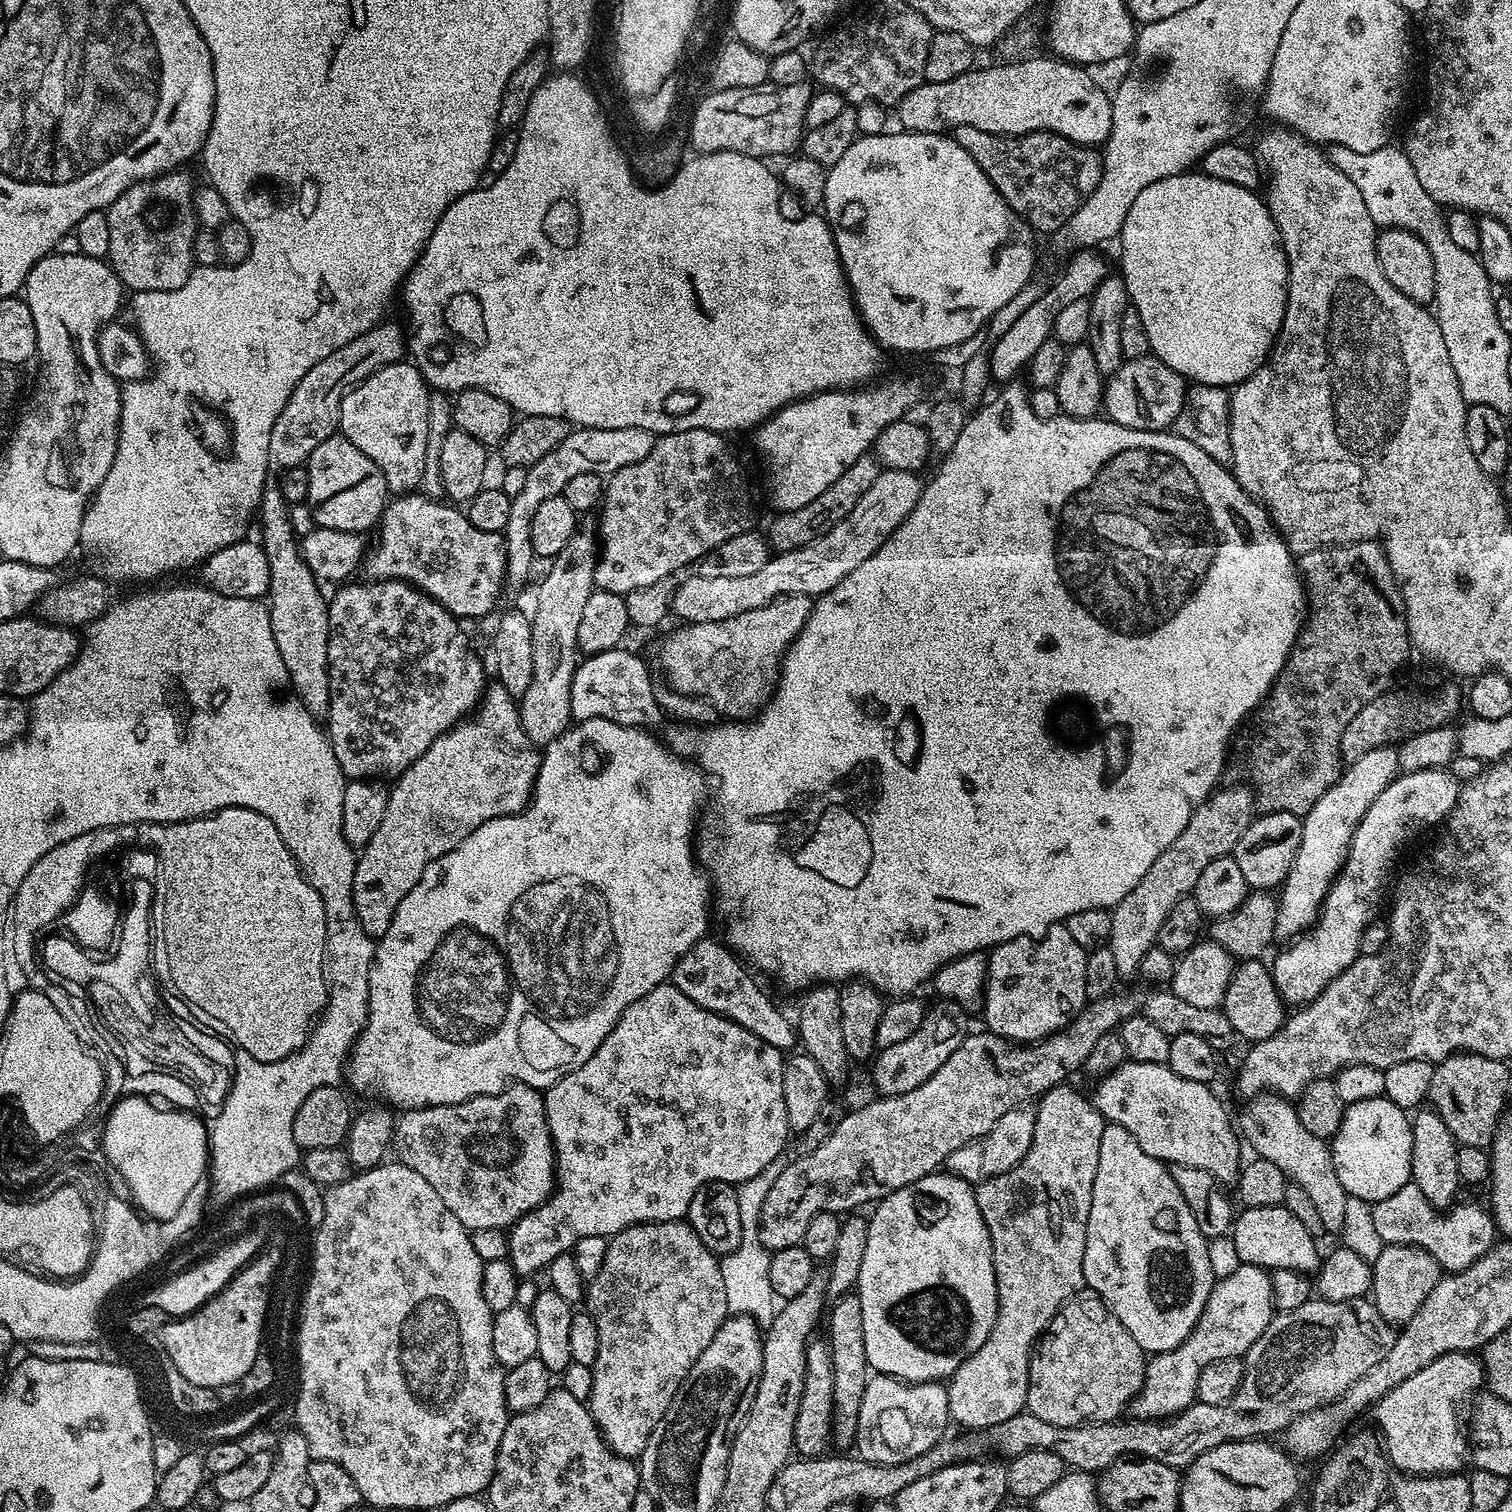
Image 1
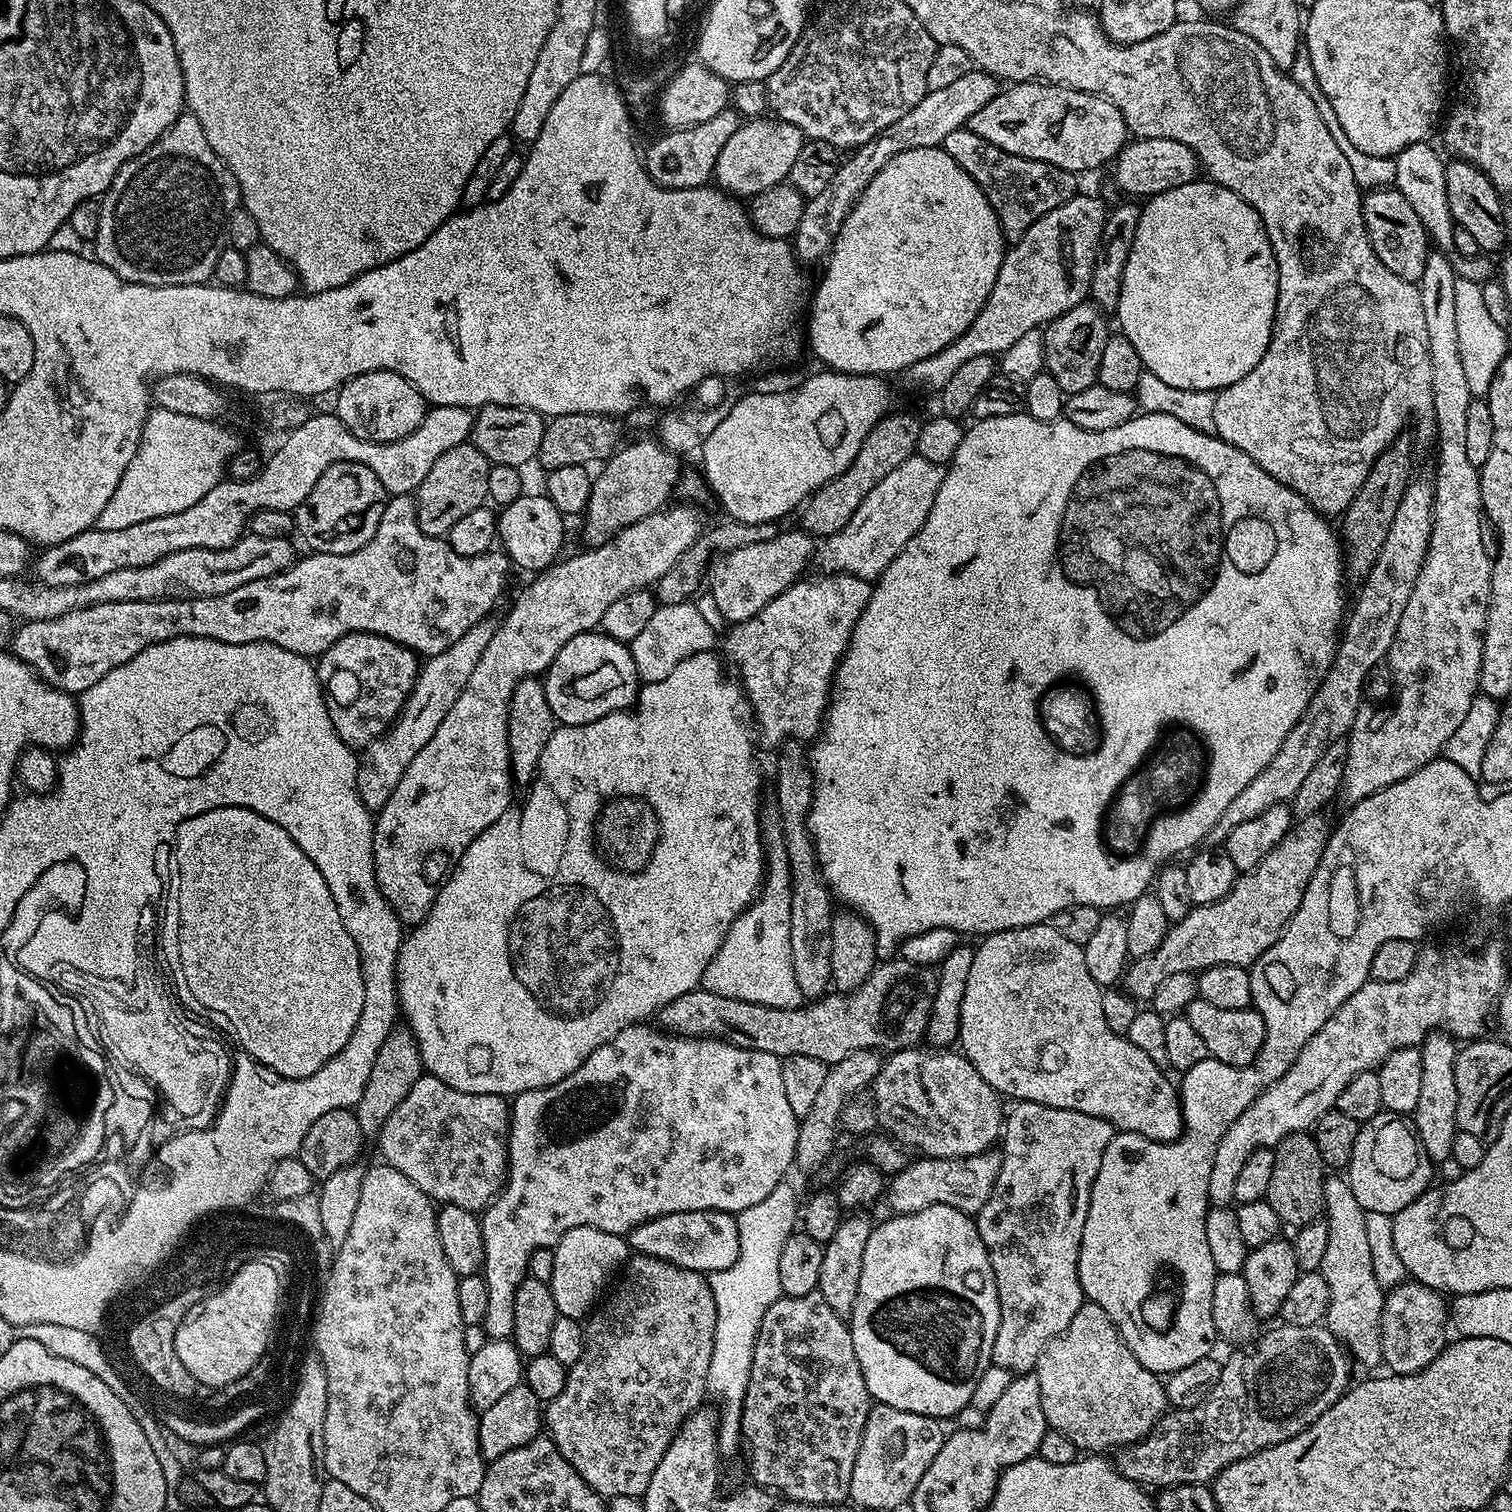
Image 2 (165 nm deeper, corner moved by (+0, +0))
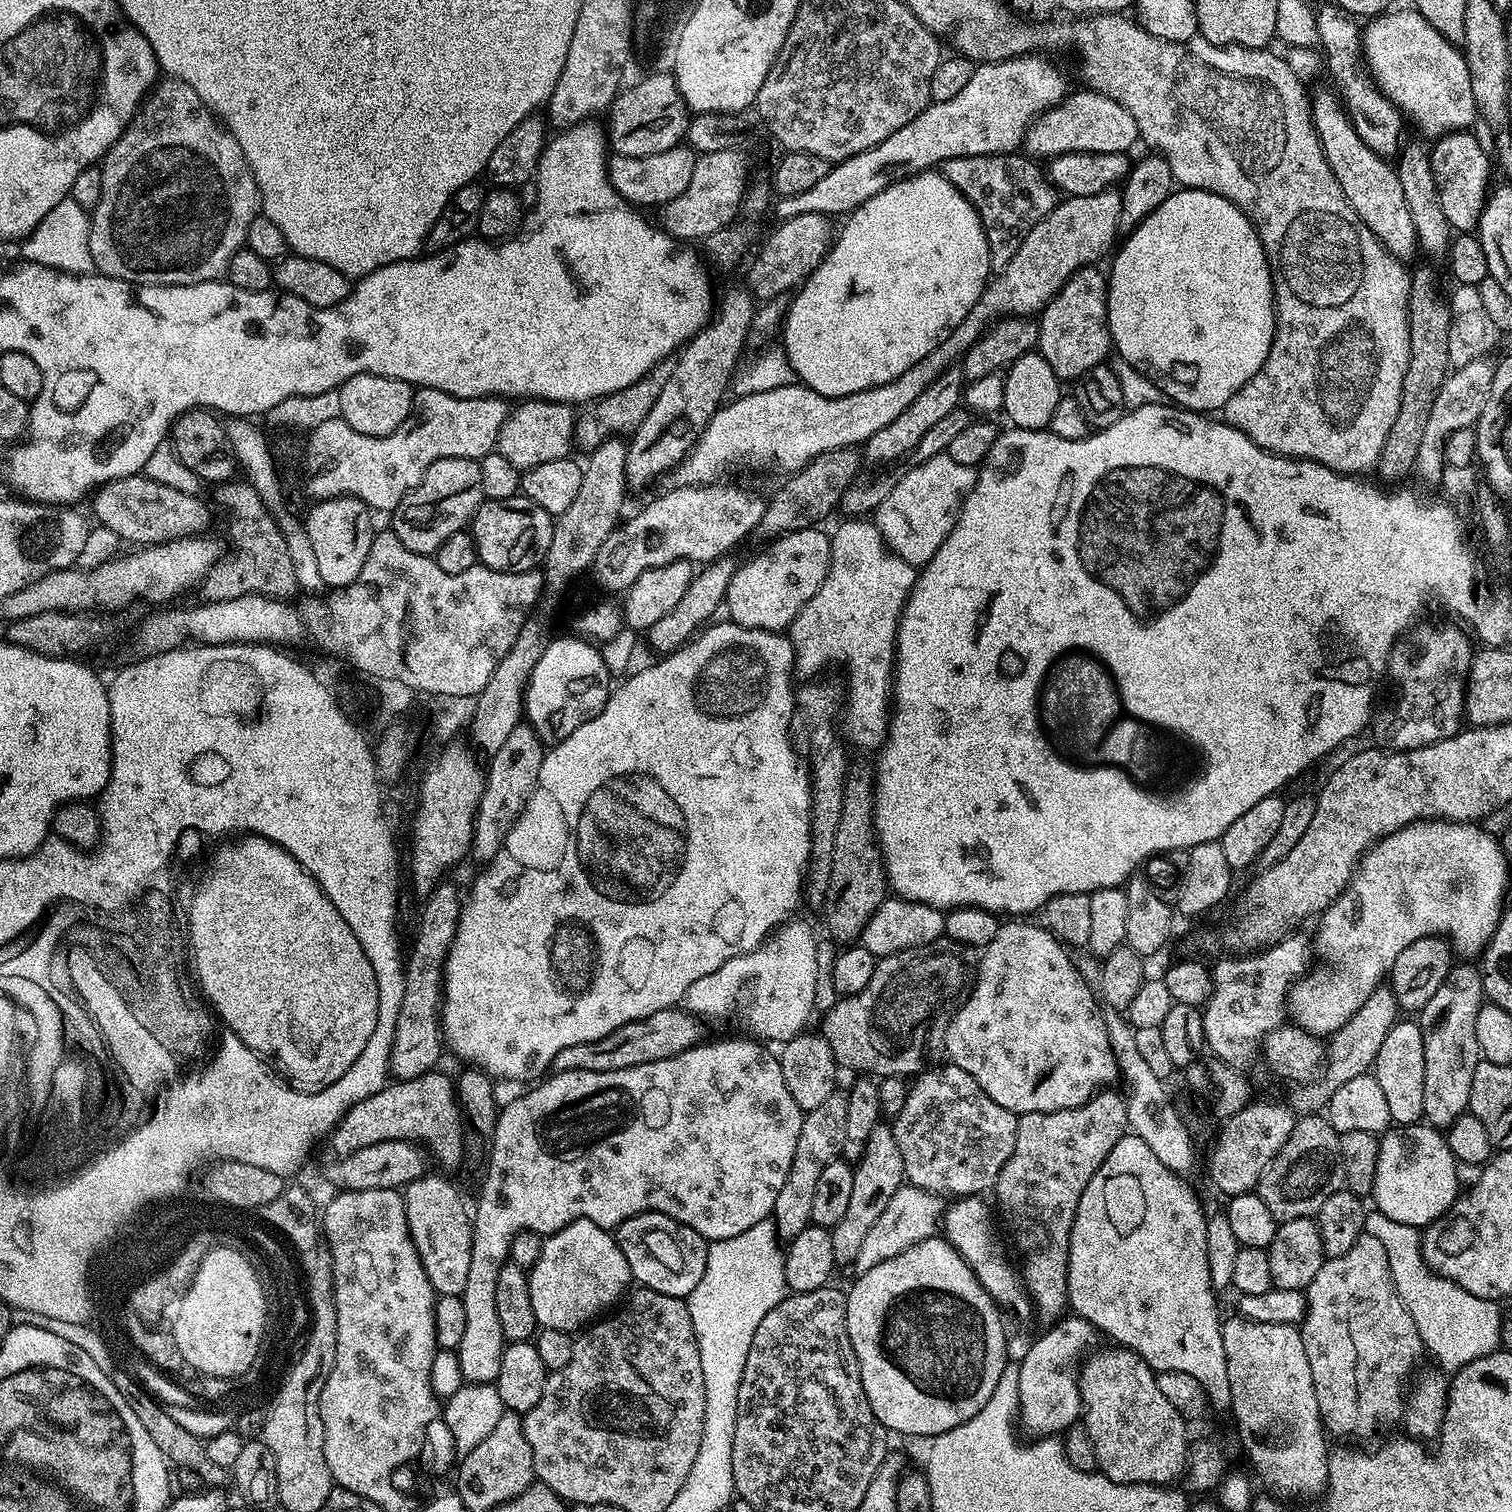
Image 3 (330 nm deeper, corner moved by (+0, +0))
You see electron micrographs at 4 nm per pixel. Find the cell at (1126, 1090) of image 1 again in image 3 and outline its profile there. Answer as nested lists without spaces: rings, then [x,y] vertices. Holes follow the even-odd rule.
[[[1012,918],[1007,922],[1001,923],[998,934],[994,934],[994,942],[990,942],[981,952],[980,952],[980,966],[976,969],[976,985],[972,987],[972,992],[966,998],[966,1002],[956,1011],[954,1018],[950,1022],[950,1026],[946,1030],[946,1038],[944,1039],[944,1052],[946,1053],[947,1059],[951,1063],[956,1064],[961,1067],[962,1070],[970,1074],[970,1077],[974,1078],[976,1082],[980,1085],[983,1091],[986,1092],[994,1100],[998,1102],[998,1106],[1004,1106],[1006,1110],[1010,1110],[1015,1114],[1023,1114],[1026,1112],[1057,1112],[1058,1110],[1070,1110],[1071,1108],[1077,1108],[1082,1106],[1088,1101],[1089,1098],[1096,1095],[1097,1092],[1107,1089],[1109,1086],[1115,1085],[1112,1083],[1117,1083],[1120,1080],[1120,1067],[1118,1062],[1114,1058],[1114,1050],[1110,1050],[1110,1038],[1106,1036],[1106,1022],[1104,1021],[1104,1012],[1102,1011],[1101,1005],[1098,1003],[1097,993],[1094,991],[1093,985],[1089,981],[1085,980],[1080,969],[1078,967],[1077,961],[1072,960],[1073,953],[1069,951],[1064,944],[1056,939],[1047,928],[1041,926],[1039,923],[1036,924],[1024,924],[1028,922],[1021,922],[1019,919]]]

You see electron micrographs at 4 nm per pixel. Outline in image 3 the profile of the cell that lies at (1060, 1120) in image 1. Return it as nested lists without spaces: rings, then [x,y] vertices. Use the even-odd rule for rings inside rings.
[[[1101,1090],[1088,1099],[1086,1103],[1077,1108],[1070,1110],[1058,1110],[1057,1112],[1026,1112],[1019,1117],[1017,1122],[1017,1144],[1014,1146],[1014,1152],[1010,1155],[1009,1161],[1002,1167],[1001,1173],[998,1174],[994,1195],[1000,1203],[1000,1212],[1004,1215],[1004,1220],[1008,1223],[1008,1228],[1012,1231],[1012,1240],[1016,1243],[1016,1248],[1020,1251],[1020,1262],[1018,1261],[1018,1271],[1020,1279],[1023,1281],[1024,1288],[1031,1300],[1035,1315],[1040,1315],[1044,1322],[1055,1322],[1065,1315],[1068,1308],[1068,1251],[1070,1250],[1070,1230],[1074,1226],[1074,1214],[1078,1210],[1078,1202],[1082,1202],[1082,1190],[1090,1186],[1090,1178],[1098,1174],[1102,1162],[1118,1146],[1118,1142],[1129,1131],[1128,1127],[1128,1101],[1123,1095],[1120,1096],[1116,1090]]]

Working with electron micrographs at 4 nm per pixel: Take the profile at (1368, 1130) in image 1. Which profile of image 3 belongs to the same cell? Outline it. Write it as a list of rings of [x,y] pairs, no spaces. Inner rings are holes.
[[[1427,1122],[1393,1127],[1379,1137],[1378,1166],[1374,1170],[1371,1203],[1381,1212],[1385,1221],[1404,1230],[1423,1230],[1452,1209],[1452,1204],[1461,1195],[1460,1176],[1456,1173],[1458,1162],[1452,1156],[1445,1133]]]

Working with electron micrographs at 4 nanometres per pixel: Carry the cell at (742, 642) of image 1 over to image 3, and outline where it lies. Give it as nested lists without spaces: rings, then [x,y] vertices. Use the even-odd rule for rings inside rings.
[[[844,518],[831,533],[830,570],[814,598],[792,619],[786,635],[796,651],[795,671],[804,678],[816,678],[831,664],[848,664],[848,692],[846,688],[846,715],[842,728],[849,745],[879,749],[888,735],[890,701],[894,696],[894,669],[896,667],[896,631],[904,604],[916,585],[917,569],[888,548],[878,526],[868,518]]]

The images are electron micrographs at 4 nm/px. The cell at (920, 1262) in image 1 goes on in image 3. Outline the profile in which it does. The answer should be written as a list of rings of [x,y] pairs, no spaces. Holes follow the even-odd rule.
[[[939,1235],[932,1236],[929,1240],[919,1240],[914,1246],[902,1250],[894,1258],[886,1258],[886,1262],[878,1262],[870,1270],[859,1273],[855,1277],[852,1289],[847,1289],[848,1305],[846,1306],[846,1330],[850,1334],[850,1342],[854,1346],[854,1354],[858,1358],[858,1366],[862,1374],[862,1386],[866,1390],[866,1398],[882,1426],[889,1433],[901,1432],[904,1436],[925,1436],[931,1438],[942,1434],[946,1430],[954,1430],[954,1426],[962,1426],[982,1406],[986,1406],[990,1394],[994,1394],[994,1386],[998,1386],[998,1378],[1002,1378],[1002,1370],[1006,1363],[1005,1345],[1006,1331],[1000,1321],[1001,1309],[992,1300],[990,1293],[979,1284],[978,1278],[972,1272],[971,1267],[960,1256],[959,1250],[949,1244]]]

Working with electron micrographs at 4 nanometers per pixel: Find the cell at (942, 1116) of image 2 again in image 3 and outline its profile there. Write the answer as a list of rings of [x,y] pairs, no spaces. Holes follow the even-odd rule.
[[[951,1062],[945,1065],[938,1068],[929,1067],[911,1081],[906,1102],[903,1103],[902,1110],[899,1111],[899,1114],[893,1117],[890,1127],[895,1136],[898,1148],[902,1153],[904,1175],[909,1183],[915,1185],[916,1188],[926,1189],[928,1192],[947,1195],[954,1194],[952,1196],[958,1198],[978,1196],[984,1194],[986,1190],[991,1191],[995,1187],[998,1174],[1001,1173],[1002,1167],[1005,1166],[1006,1162],[1009,1161],[1010,1155],[1014,1152],[1014,1146],[1017,1144],[1017,1122],[1019,1117],[1014,1112],[1006,1110],[1004,1106],[998,1106],[998,1102],[994,1102],[982,1090],[978,1082],[970,1077],[970,1074],[962,1070],[961,1067]]]

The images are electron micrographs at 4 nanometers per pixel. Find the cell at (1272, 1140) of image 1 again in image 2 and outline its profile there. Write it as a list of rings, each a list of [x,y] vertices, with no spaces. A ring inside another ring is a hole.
[[[1332,1174],[1324,1181],[1324,1215],[1328,1222],[1328,1237],[1326,1238],[1326,1255],[1323,1256],[1319,1271],[1326,1278],[1326,1286],[1330,1286],[1330,1306],[1326,1317],[1328,1327],[1345,1349],[1351,1359],[1366,1367],[1372,1368],[1381,1363],[1380,1355],[1380,1323],[1386,1290],[1374,1276],[1374,1262],[1370,1262],[1370,1241],[1366,1239],[1366,1218],[1368,1213],[1358,1206],[1358,1198],[1354,1198],[1347,1179],[1340,1174]]]

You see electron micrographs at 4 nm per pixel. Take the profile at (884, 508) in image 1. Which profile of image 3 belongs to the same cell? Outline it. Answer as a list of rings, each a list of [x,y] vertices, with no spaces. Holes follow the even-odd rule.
[[[935,456],[929,460],[913,463],[913,468],[899,481],[893,483],[892,489],[882,498],[882,502],[874,509],[874,522],[887,542],[889,550],[901,556],[913,566],[923,566],[938,554],[938,546],[946,542],[950,530],[956,525],[956,519],[964,499],[970,494],[970,490],[976,484],[977,469],[970,466],[962,466],[962,462],[954,462],[949,456]]]

